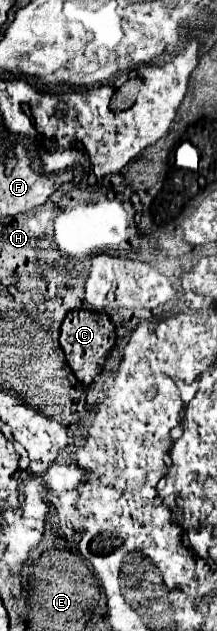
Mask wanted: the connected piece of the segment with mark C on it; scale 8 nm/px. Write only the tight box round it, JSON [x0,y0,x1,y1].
[61,311,117,387]

